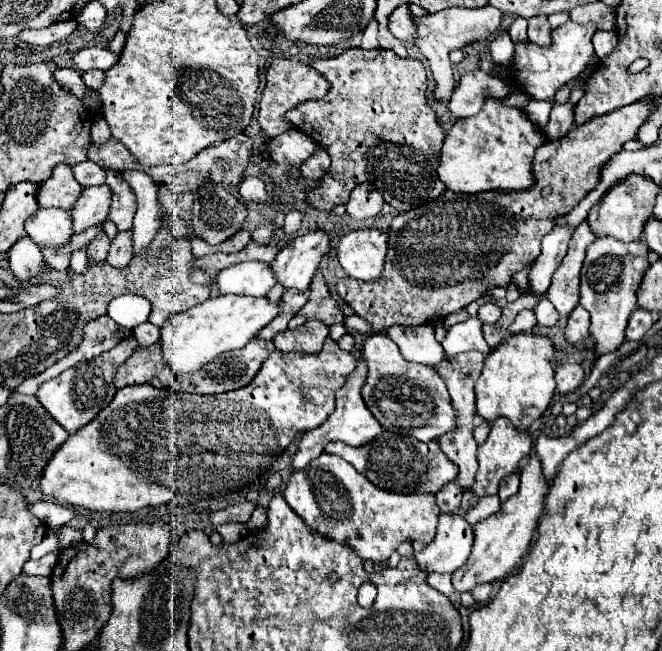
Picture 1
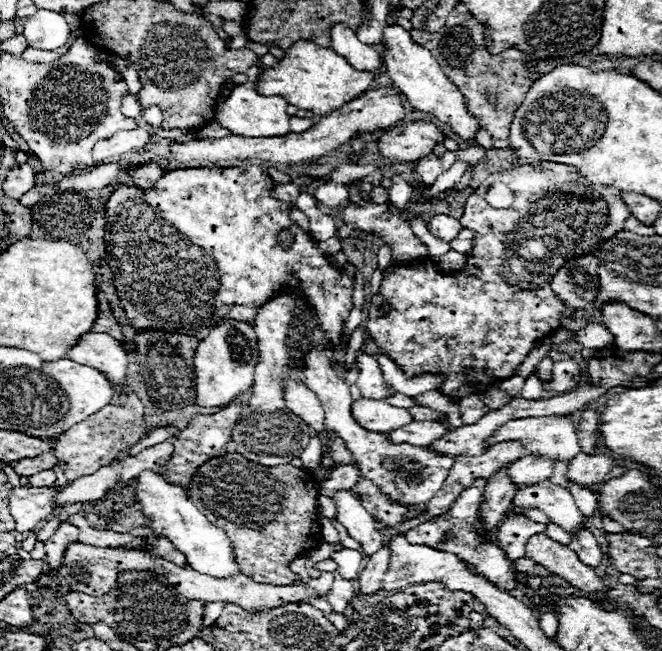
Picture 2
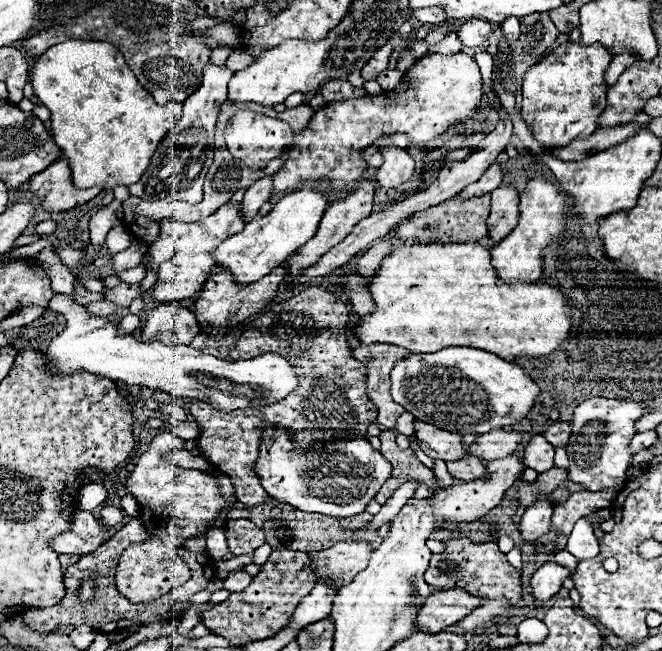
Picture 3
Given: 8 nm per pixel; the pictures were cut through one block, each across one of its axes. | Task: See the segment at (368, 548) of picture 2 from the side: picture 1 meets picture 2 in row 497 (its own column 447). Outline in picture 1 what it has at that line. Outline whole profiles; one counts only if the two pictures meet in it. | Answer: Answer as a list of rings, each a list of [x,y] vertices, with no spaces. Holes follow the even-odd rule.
[[[468,318],[464,322],[454,324],[448,330],[448,336],[442,342],[442,348],[448,356],[456,356],[462,352],[478,350],[482,354],[488,354],[490,348],[482,336],[482,322],[480,318]]]

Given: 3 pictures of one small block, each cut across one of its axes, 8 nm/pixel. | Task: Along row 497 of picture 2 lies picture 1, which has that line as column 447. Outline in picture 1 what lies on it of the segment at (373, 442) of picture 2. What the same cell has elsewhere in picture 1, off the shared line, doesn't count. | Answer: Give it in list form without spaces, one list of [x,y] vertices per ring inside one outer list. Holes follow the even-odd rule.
[[[386,332],[370,334],[364,342],[362,354],[368,362],[368,378],[366,378],[366,386],[362,388],[362,396],[364,396],[368,410],[382,424],[384,430],[402,434],[402,436],[412,436],[420,442],[438,440],[440,436],[456,430],[456,412],[452,410],[452,398],[448,394],[448,388],[444,386],[444,380],[440,378],[440,374],[434,366],[420,366],[416,362],[404,360],[396,342],[392,342],[392,338],[388,338]]]

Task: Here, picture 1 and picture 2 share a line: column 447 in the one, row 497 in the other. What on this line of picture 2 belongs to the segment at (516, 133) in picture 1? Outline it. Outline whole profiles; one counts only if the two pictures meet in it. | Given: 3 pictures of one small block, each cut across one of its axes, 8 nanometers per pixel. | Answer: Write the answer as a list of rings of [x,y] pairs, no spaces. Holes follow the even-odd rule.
[[[146,470],[138,476],[134,498],[142,504],[146,520],[150,520],[154,532],[166,536],[188,558],[190,568],[214,578],[228,578],[240,574],[240,566],[234,558],[232,542],[226,532],[208,522],[206,516],[192,504],[192,500],[184,494],[180,486],[172,486],[168,480],[164,480],[164,476]]]

